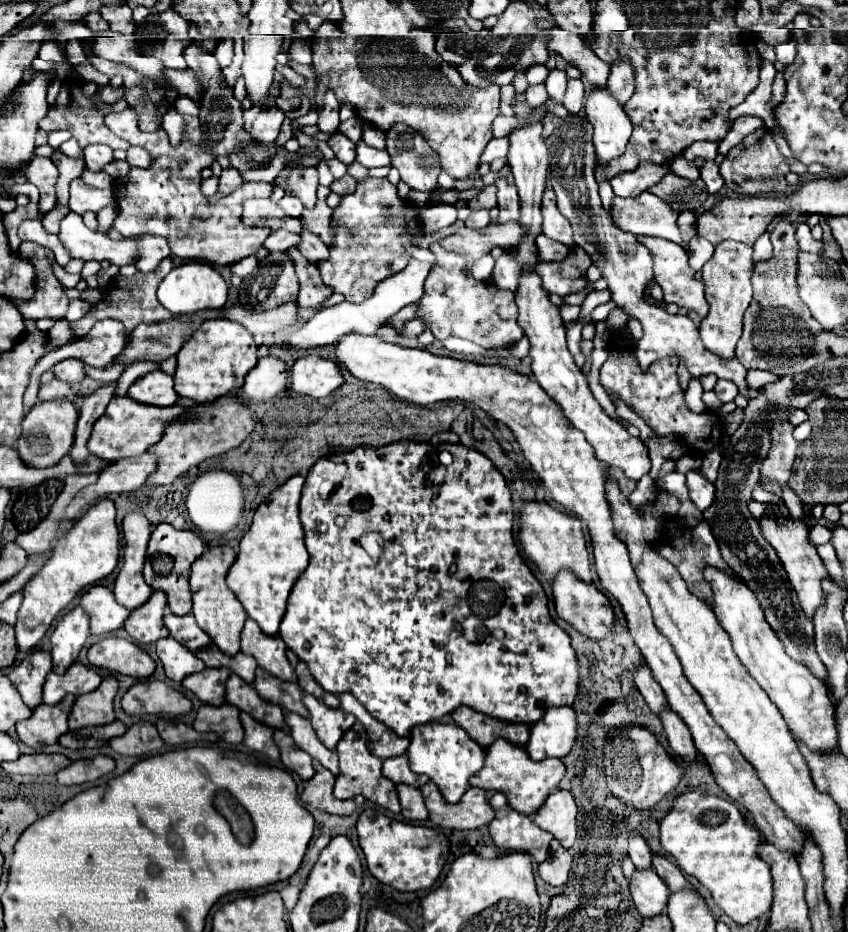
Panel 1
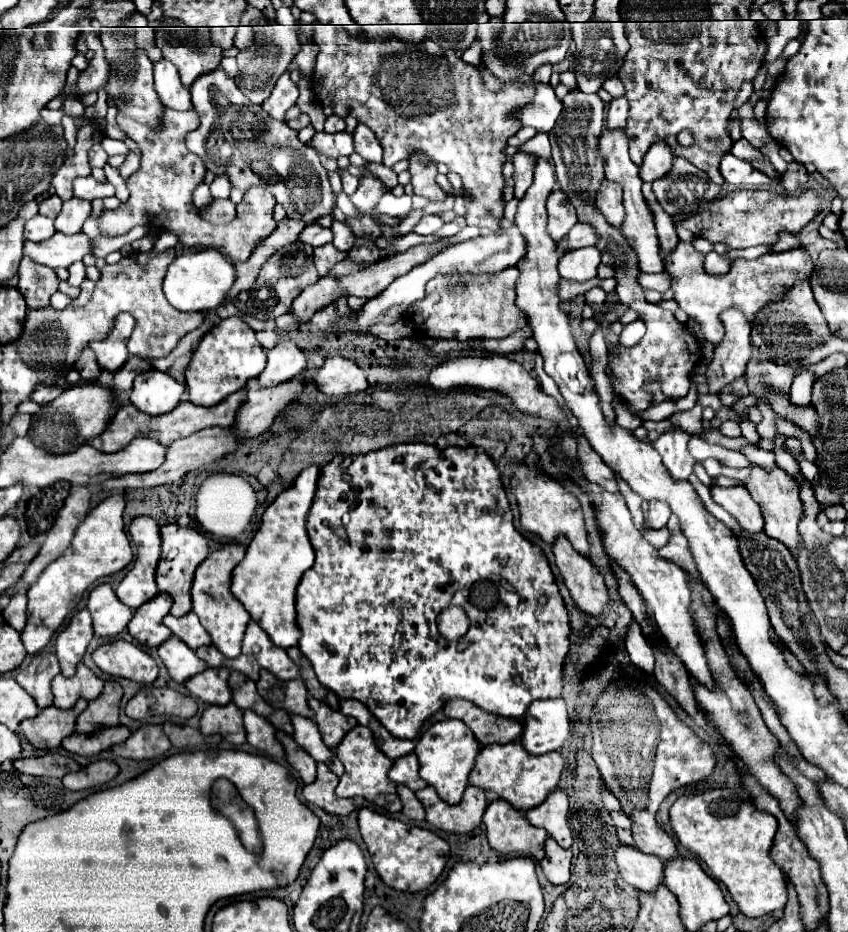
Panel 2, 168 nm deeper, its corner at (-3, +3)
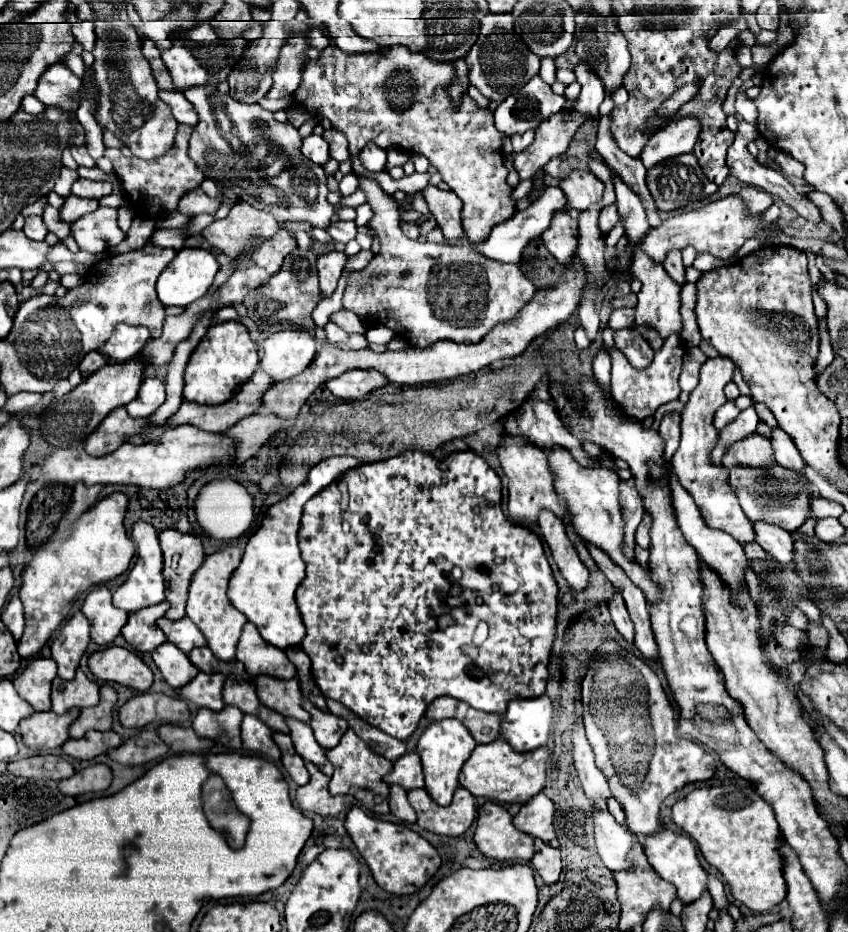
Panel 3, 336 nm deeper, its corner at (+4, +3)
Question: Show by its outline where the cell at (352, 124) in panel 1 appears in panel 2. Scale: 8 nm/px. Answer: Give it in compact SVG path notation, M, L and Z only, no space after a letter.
M357 124L353 138L357 154L361 154L367 162L381 162L381 144L373 130L369 130L365 124Z

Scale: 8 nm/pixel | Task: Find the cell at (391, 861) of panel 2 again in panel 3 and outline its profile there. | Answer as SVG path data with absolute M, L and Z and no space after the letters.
M352 808L344 822L348 836L356 844L358 852L366 860L376 884L390 894L414 894L420 890L440 868L440 856L436 848L424 840L420 834L412 832L404 824L394 824L386 820L376 820L368 816L362 808Z

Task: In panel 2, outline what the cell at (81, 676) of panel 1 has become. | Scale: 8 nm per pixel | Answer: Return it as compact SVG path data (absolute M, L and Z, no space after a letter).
M83 662L77 664L77 672L71 678L65 678L63 674L57 674L53 678L53 694L55 700L53 704L57 708L73 708L79 698L93 700L101 694L103 690L103 680L97 678Z

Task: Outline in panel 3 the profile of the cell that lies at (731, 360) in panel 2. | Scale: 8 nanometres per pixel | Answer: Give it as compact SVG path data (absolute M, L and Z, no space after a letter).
M732 360L704 362L704 366L700 368L700 382L694 388L694 392L690 394L686 408L682 410L682 440L680 440L678 452L672 456L670 462L672 462L674 476L698 504L704 522L714 530L728 532L744 546L748 542L754 542L754 538L756 538L752 522L742 512L738 498L728 482L730 470L724 468L722 464L712 464L712 458L710 458L710 454L716 446L716 440L718 440L718 430L714 428L714 414L728 400L724 396L724 386L732 380L732 372L734 372Z

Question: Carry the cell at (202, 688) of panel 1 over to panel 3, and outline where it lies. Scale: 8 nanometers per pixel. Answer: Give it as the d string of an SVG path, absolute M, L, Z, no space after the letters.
M200 672L190 684L178 688L180 698L190 700L202 708L210 710L222 710L222 686L224 686L224 676L222 674L206 674Z

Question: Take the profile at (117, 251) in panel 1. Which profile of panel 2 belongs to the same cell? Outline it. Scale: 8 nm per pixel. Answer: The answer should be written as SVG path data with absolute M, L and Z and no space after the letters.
M55 232L49 240L43 240L43 242L25 242L25 256L29 256L31 260L43 264L43 266L49 266L49 268L69 268L73 262L77 260L83 260L83 256L87 254L93 254L93 240L85 234L85 232L77 232L77 234L61 234L61 232Z

